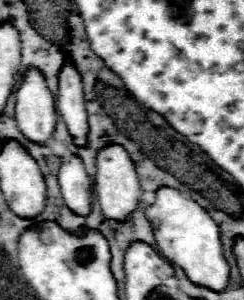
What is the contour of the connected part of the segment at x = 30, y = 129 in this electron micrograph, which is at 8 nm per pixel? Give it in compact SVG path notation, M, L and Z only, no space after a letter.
M28 70L16 92L16 122L20 132L36 144L48 144L56 126L54 94L48 90L38 70Z

